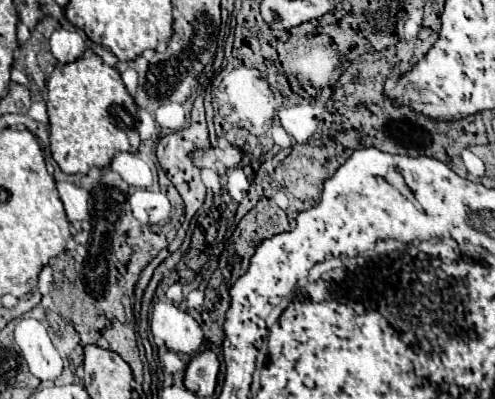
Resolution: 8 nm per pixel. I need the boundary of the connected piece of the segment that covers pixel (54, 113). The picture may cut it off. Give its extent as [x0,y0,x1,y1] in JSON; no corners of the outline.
[46,50,140,174]

